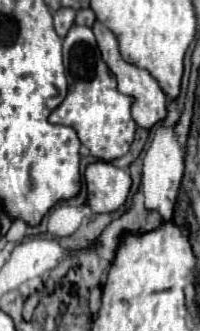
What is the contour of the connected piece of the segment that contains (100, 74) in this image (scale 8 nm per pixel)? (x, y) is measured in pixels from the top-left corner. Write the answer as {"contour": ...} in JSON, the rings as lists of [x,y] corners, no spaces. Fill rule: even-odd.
{"contour":[[[74,25],[64,39],[64,69],[68,79],[66,99],[52,111],[50,123],[68,125],[78,133],[78,139],[100,161],[124,157],[134,141],[136,123],[130,115],[134,97],[122,95],[116,87],[116,77],[102,61],[96,37],[90,27]]]}

